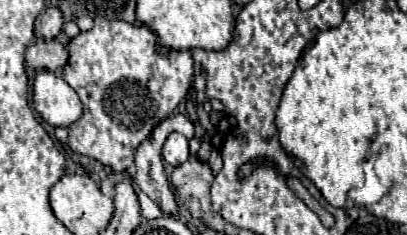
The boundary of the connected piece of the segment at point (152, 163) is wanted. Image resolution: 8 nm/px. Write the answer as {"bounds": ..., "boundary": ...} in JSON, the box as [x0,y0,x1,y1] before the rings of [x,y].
{"bounds":[135,113,195,215],"boundary":[[[175,113],[175,115],[169,115],[169,119],[163,119],[161,123],[157,123],[157,127],[153,129],[153,135],[149,135],[149,139],[145,139],[145,143],[141,143],[141,147],[137,147],[137,155],[135,155],[135,183],[139,185],[139,189],[149,195],[165,215],[177,215],[179,213],[179,207],[177,207],[177,201],[175,201],[175,193],[173,193],[173,187],[167,179],[167,175],[164,169],[163,159],[161,156],[163,143],[167,139],[169,133],[173,131],[179,131],[179,133],[185,133],[187,139],[191,139],[195,135],[195,125],[181,113]]]}

